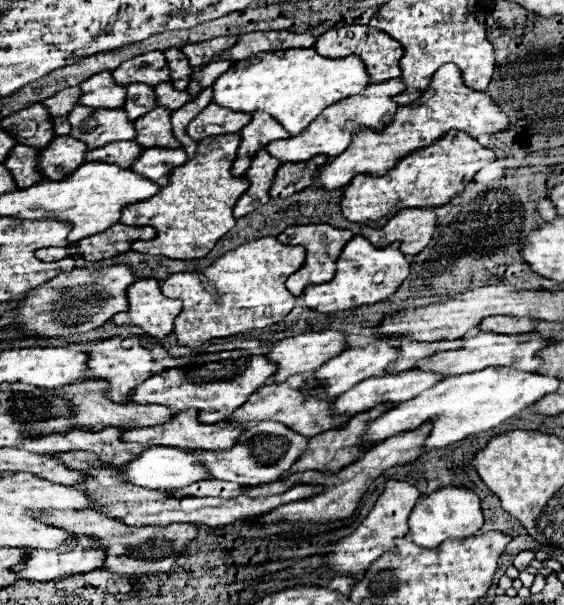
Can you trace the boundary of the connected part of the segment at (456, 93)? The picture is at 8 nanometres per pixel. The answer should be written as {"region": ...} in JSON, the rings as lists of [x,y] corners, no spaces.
{"region":[[[454,63],[442,65],[430,81],[430,89],[424,93],[424,101],[416,101],[412,105],[400,107],[394,115],[392,125],[384,129],[384,133],[372,133],[370,129],[356,129],[356,137],[352,145],[340,157],[332,157],[330,163],[320,167],[318,181],[324,189],[340,189],[346,187],[356,175],[370,173],[374,177],[386,175],[400,159],[406,155],[424,149],[444,137],[448,131],[464,131],[470,137],[478,137],[482,133],[500,133],[510,127],[508,115],[492,101],[492,97],[484,91],[474,91],[464,85],[462,73]]]}

